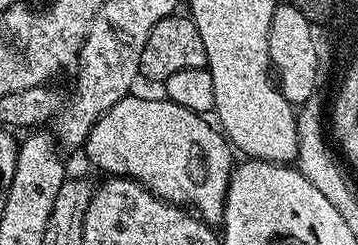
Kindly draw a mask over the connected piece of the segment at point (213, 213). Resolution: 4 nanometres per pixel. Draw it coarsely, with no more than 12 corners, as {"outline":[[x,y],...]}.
{"outline":[[130,96],[85,137],[106,175],[225,217],[234,147],[208,117]]}

